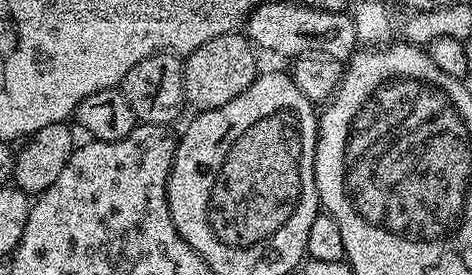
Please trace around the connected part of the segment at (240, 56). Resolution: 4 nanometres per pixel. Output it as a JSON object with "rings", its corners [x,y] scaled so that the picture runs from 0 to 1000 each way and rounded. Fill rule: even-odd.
{"rings":[[[489,113],[470,135],[453,135],[453,149],[436,149],[436,164],[419,164],[419,178],[396,189],[388,218],[392,364],[424,404],[443,404],[479,382],[479,367],[496,367],[504,338],[542,291],[542,200],[547,185],[534,145],[508,113]]]}

